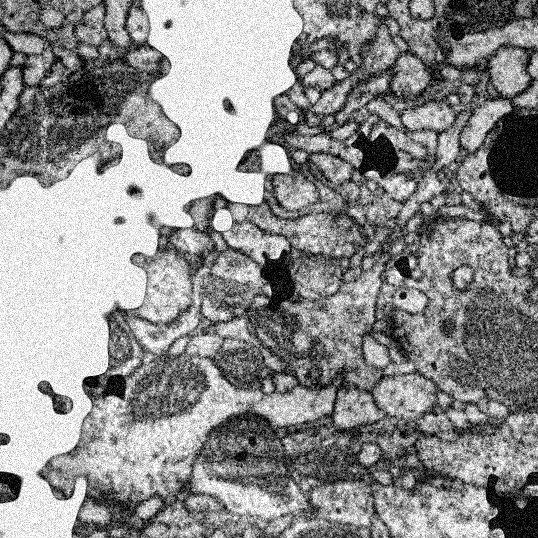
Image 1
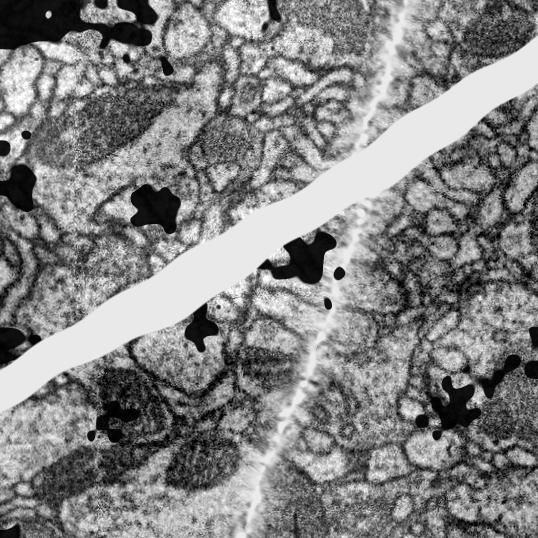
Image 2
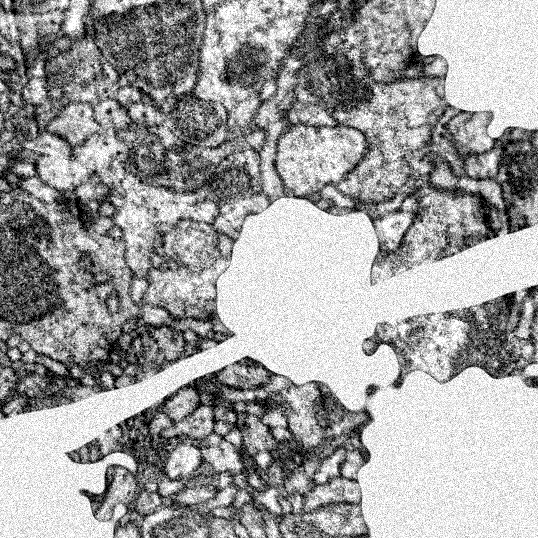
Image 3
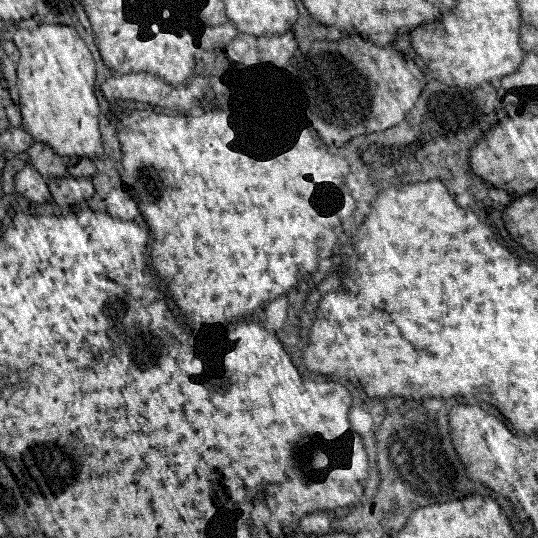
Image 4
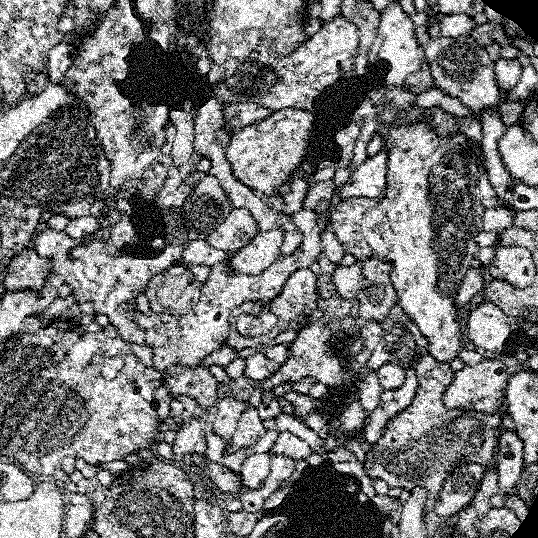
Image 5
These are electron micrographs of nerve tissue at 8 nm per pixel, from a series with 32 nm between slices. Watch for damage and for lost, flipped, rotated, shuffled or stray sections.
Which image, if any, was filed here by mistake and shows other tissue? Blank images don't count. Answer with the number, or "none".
4

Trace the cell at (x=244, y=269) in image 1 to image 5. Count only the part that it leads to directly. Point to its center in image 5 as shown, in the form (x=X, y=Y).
(x=235, y=231)

